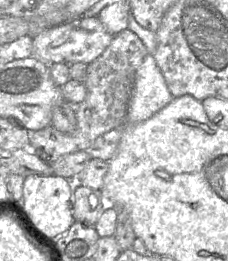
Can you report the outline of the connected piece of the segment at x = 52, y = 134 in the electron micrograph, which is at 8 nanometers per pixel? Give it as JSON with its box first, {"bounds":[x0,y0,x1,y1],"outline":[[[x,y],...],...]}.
{"bounds":[29,29,147,164],"outline":[[[129,29],[114,35],[105,51],[88,64],[85,99],[74,105],[77,129],[67,134],[49,125],[38,131],[29,131],[29,149],[43,161],[53,164],[63,155],[88,149],[100,135],[113,129],[121,129],[126,123],[136,71],[147,54],[140,38]]]}

